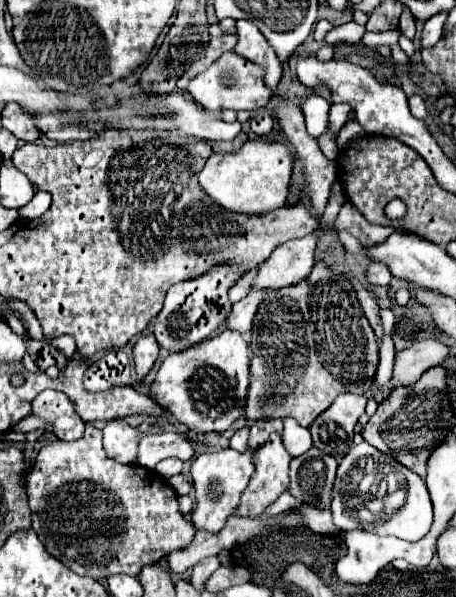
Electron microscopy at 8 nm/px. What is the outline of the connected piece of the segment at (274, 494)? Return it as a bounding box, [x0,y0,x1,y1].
[240,434,290,516]

